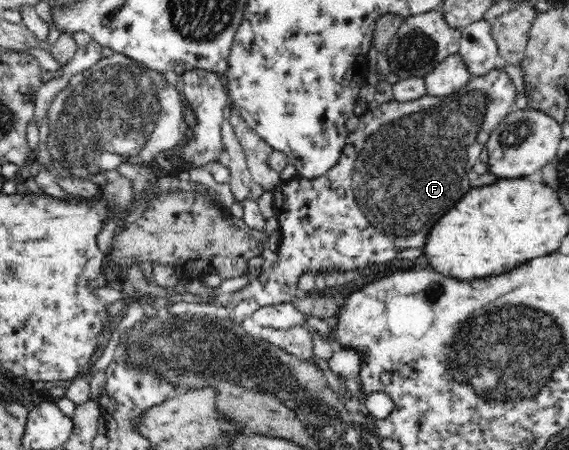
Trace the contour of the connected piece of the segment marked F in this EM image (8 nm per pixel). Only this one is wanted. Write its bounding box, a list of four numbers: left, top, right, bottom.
[220,62,517,322]

